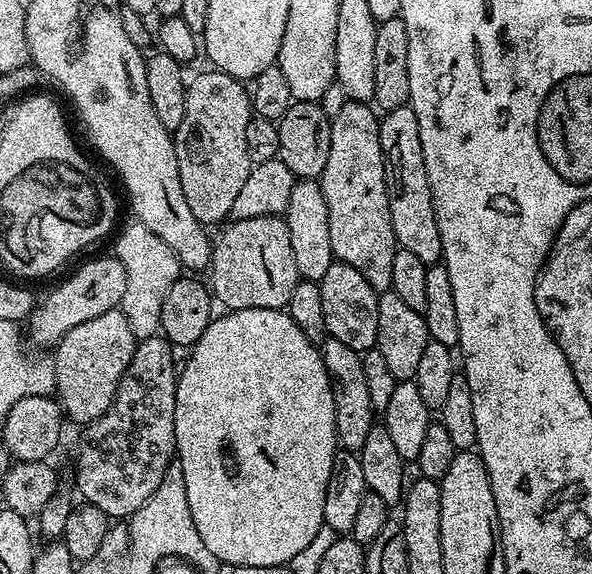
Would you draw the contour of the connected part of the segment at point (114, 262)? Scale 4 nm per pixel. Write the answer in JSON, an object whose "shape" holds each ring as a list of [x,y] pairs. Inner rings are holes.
{"shape":[[[114,254],[99,256],[96,260],[87,260],[68,280],[63,280],[47,297],[36,303],[34,312],[29,317],[31,324],[31,340],[39,350],[51,350],[73,326],[81,326],[81,322],[89,322],[89,318],[97,318],[97,314],[105,314],[110,308],[119,308],[125,294],[125,266]]]}

